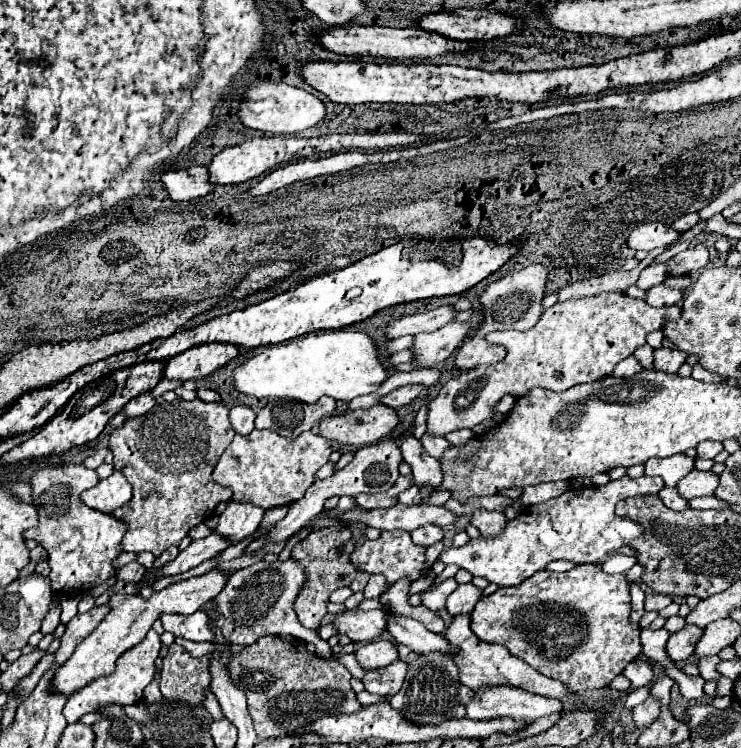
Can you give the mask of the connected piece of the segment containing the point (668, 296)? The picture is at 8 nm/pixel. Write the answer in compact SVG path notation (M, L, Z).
M655 285L647 293L647 303L655 307L665 307L665 305L677 305L683 299L683 293L679 289L669 289L665 285Z

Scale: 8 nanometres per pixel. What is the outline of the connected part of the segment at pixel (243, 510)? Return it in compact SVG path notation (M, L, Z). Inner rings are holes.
M229 501L227 509L219 517L215 533L219 533L221 537L227 537L227 541L231 545L235 545L235 543L251 537L259 529L263 513L265 513L265 509L261 509L257 505Z

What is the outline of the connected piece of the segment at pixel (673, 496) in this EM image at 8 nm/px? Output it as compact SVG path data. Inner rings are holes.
M663 487L663 489L659 491L659 497L661 497L663 503L665 503L669 509L673 509L673 511L685 511L685 509L689 509L689 501L683 499L683 497L679 497L679 493L677 493L675 487Z

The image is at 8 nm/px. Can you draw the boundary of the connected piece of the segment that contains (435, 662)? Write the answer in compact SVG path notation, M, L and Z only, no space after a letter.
M429 653L409 661L405 683L389 703L393 709L399 709L407 721L415 721L415 725L439 725L439 721L447 717L465 717L465 705L471 697L475 697L475 691L459 681L459 669L453 659L441 653Z

